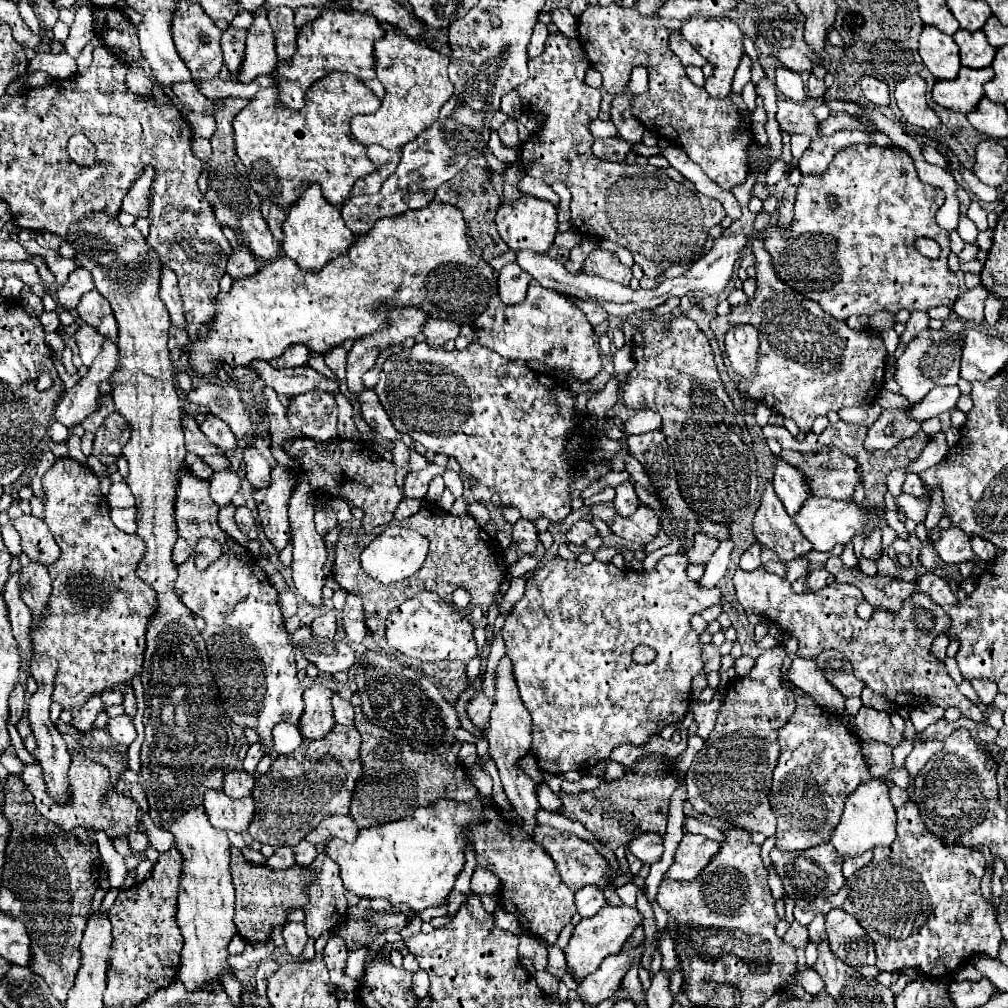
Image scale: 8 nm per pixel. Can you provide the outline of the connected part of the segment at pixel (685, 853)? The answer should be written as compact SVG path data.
M684 834L676 854L674 854L674 864L668 868L664 878L668 880L694 880L710 864L710 860L718 854L718 844L708 840L702 834Z

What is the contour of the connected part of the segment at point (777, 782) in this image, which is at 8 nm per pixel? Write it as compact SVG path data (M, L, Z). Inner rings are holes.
M798 698L796 712L788 720L788 724L778 732L778 742L780 742L780 758L774 770L774 780L770 790L772 812L778 820L776 848L784 852L794 852L794 850L806 850L826 844L840 820L842 804L846 796L854 792L858 784L864 784L866 780L872 778L866 760L862 758L858 740L848 728L842 726L838 716L832 716L830 712L822 712L822 708L818 708L818 704L812 698Z

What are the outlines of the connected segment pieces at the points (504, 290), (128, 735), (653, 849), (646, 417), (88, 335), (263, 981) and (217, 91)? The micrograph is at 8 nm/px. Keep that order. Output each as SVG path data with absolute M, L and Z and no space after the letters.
M514 262L500 270L498 274L498 296L504 304L520 304L526 296L530 276Z
M128 714L116 716L108 720L108 732L110 736L118 742L118 744L132 744L136 740L136 728L134 728L134 720Z
M646 834L640 836L636 840L630 842L630 852L640 858L646 864L654 864L662 858L664 852L664 838L662 836L654 836L654 834Z
M639 410L624 423L627 436L640 435L655 429L660 429L661 425L661 416L651 410Z
M80 324L80 328L76 330L76 344L80 348L80 357L83 364L90 367L94 358L98 356L98 352L102 350L104 338L94 328Z
M266 960L266 962L260 962L258 964L258 970L256 970L256 990L262 998L266 998L266 984L268 984L268 978L280 968L280 964L276 960Z
M260 76L260 78L252 80L250 84L238 84L238 82L232 82L232 80L214 78L214 80L206 80L206 82L196 82L196 86L206 98L216 100L216 98L226 98L226 96L252 98L258 90L268 88L268 86L276 86L276 82L272 82L270 76Z

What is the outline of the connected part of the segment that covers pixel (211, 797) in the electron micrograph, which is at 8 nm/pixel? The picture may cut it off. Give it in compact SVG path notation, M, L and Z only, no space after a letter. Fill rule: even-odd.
M206 792L204 808L208 820L218 830L232 830L236 834L244 832L254 818L254 800L242 798L232 800L224 792Z

